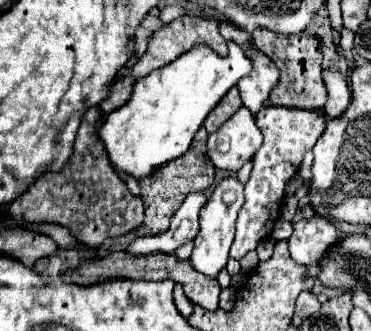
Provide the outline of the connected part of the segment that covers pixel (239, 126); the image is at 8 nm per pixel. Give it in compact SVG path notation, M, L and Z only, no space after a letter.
M241 107L217 133L209 135L207 153L217 169L237 171L257 153L261 143L263 135L255 125L255 115L247 107Z

